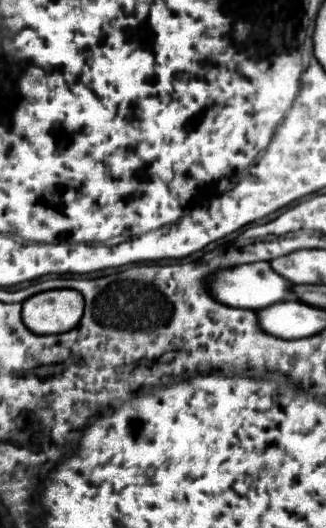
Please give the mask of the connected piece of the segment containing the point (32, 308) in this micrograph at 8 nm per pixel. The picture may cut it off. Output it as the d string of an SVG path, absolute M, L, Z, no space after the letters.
M74 289L42 291L22 303L22 321L32 333L52 335L74 329L84 311L84 299Z

